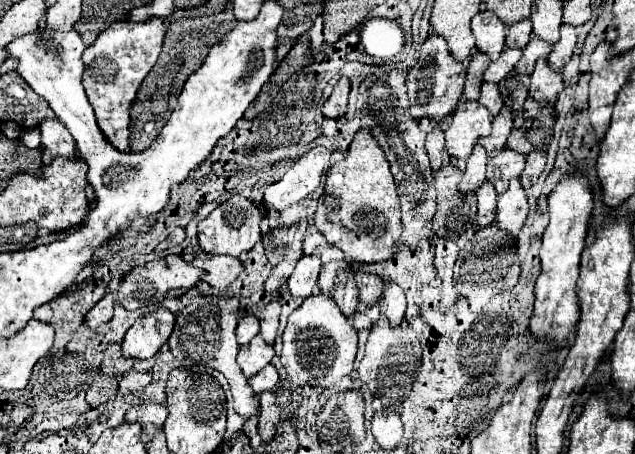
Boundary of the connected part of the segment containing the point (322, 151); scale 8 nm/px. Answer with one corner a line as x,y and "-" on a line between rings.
325,147
309,149
299,161
295,161
295,165
279,181
275,181
265,189
265,207
283,211
285,207
311,195
317,189
317,185
309,183
309,175
313,175
315,181
317,173
315,165
327,169
329,161
331,161
331,151
327,151

